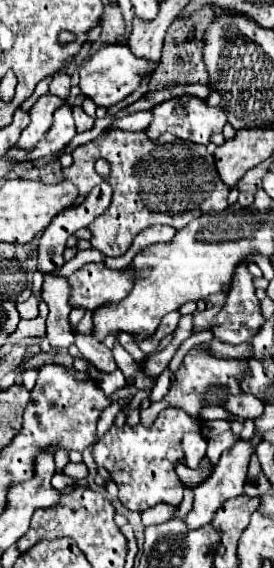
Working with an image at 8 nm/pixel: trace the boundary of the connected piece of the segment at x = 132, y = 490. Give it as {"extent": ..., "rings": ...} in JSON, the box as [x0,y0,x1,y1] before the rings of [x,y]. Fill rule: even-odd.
{"extent":[92,409,202,513],"rings":[[[164,409],[150,427],[124,425],[122,429],[118,429],[112,425],[104,437],[94,441],[92,457],[96,465],[102,465],[118,485],[118,499],[126,509],[142,513],[158,503],[168,503],[174,507],[182,503],[184,487],[174,467],[178,463],[186,465],[182,435],[188,431],[202,433],[202,421],[186,415],[182,409]],[[184,423],[188,423],[190,427],[184,427]]]}

